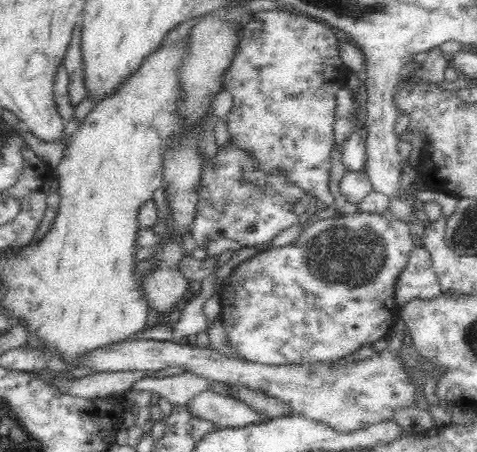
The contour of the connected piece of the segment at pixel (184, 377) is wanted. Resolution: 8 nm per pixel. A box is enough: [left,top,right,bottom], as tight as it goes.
[130,371,210,405]

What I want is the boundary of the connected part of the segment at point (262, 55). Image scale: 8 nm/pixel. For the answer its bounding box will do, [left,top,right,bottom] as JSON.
[223,8,345,207]

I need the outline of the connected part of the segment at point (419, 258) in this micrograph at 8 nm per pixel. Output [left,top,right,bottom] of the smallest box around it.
[396,246,442,307]

